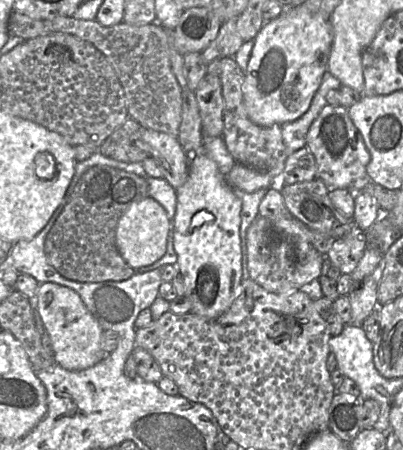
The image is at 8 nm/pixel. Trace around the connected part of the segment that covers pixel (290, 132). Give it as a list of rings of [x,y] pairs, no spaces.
[[[327,70],[308,110],[298,119],[281,125],[282,139],[288,155],[306,146],[306,135],[313,121],[327,104],[328,91],[338,90],[341,86],[342,83]]]

